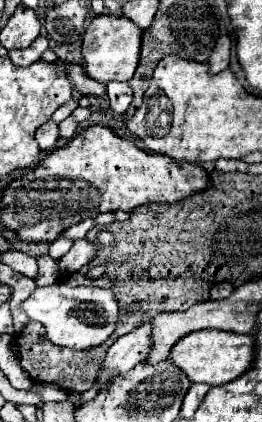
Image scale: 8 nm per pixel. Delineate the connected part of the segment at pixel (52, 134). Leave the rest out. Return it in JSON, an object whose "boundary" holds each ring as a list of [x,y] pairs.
{"boundary":[[[54,120],[44,122],[38,130],[36,130],[36,142],[42,150],[50,150],[56,146],[56,142],[60,140],[60,132],[58,132],[58,124]]]}

